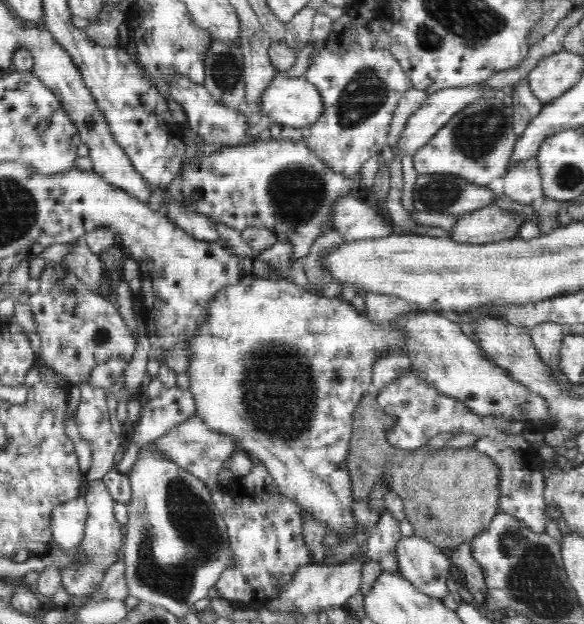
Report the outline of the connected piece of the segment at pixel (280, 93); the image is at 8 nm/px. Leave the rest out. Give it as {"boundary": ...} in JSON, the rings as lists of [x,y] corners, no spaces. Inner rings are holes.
{"boundary":[[[278,73],[262,97],[259,117],[268,115],[274,124],[308,129],[324,112],[318,89],[306,77],[287,77]]]}

